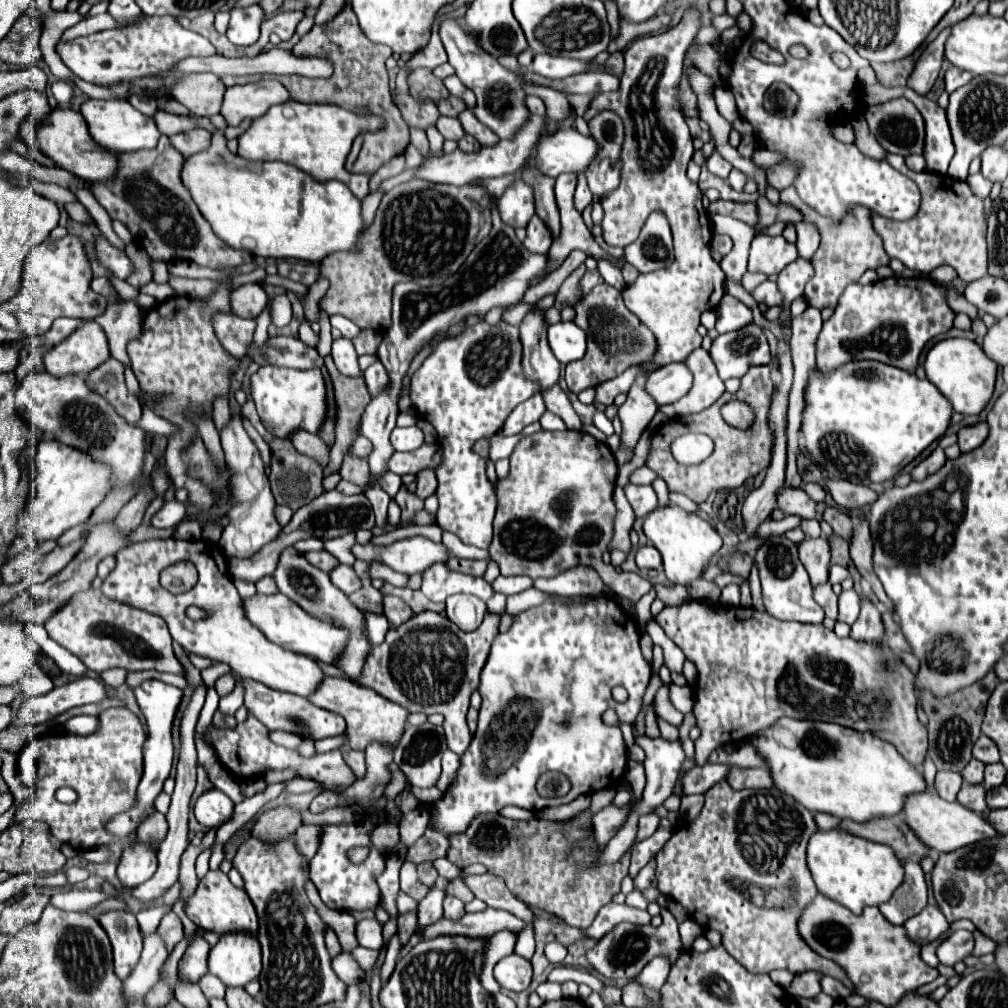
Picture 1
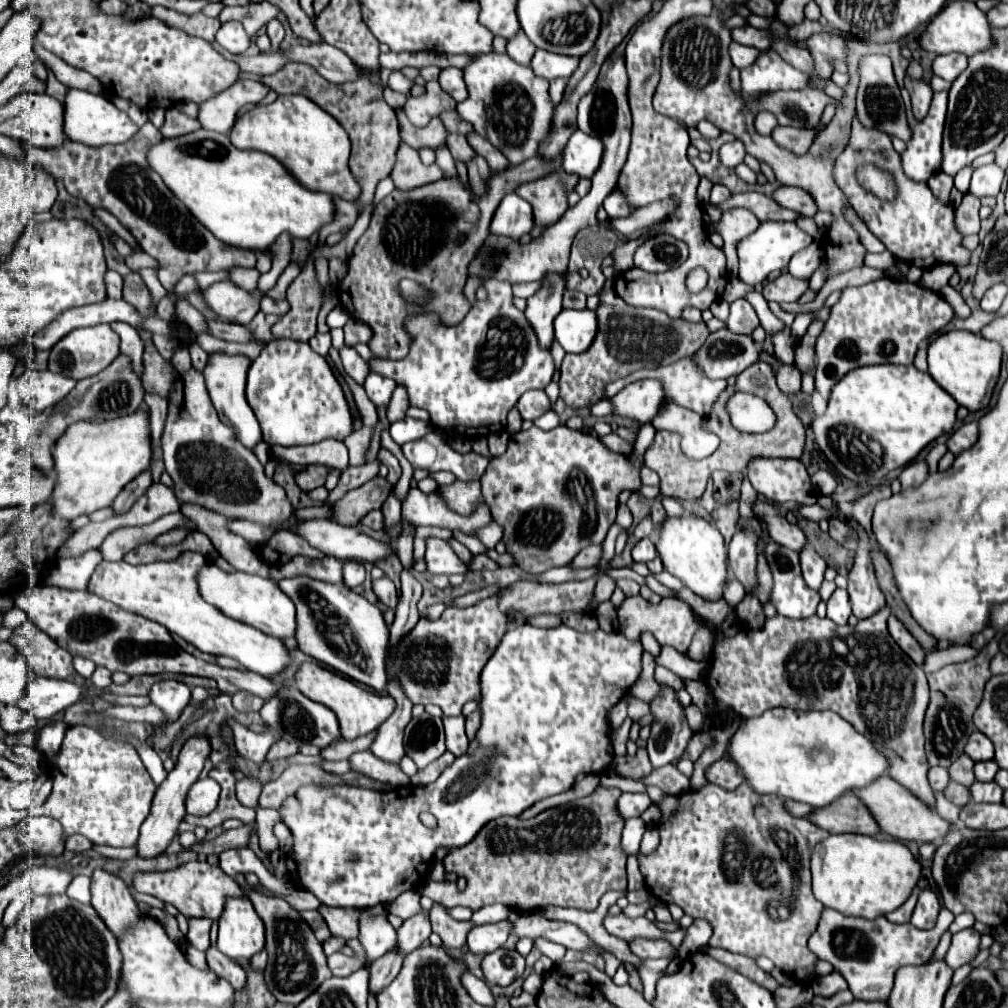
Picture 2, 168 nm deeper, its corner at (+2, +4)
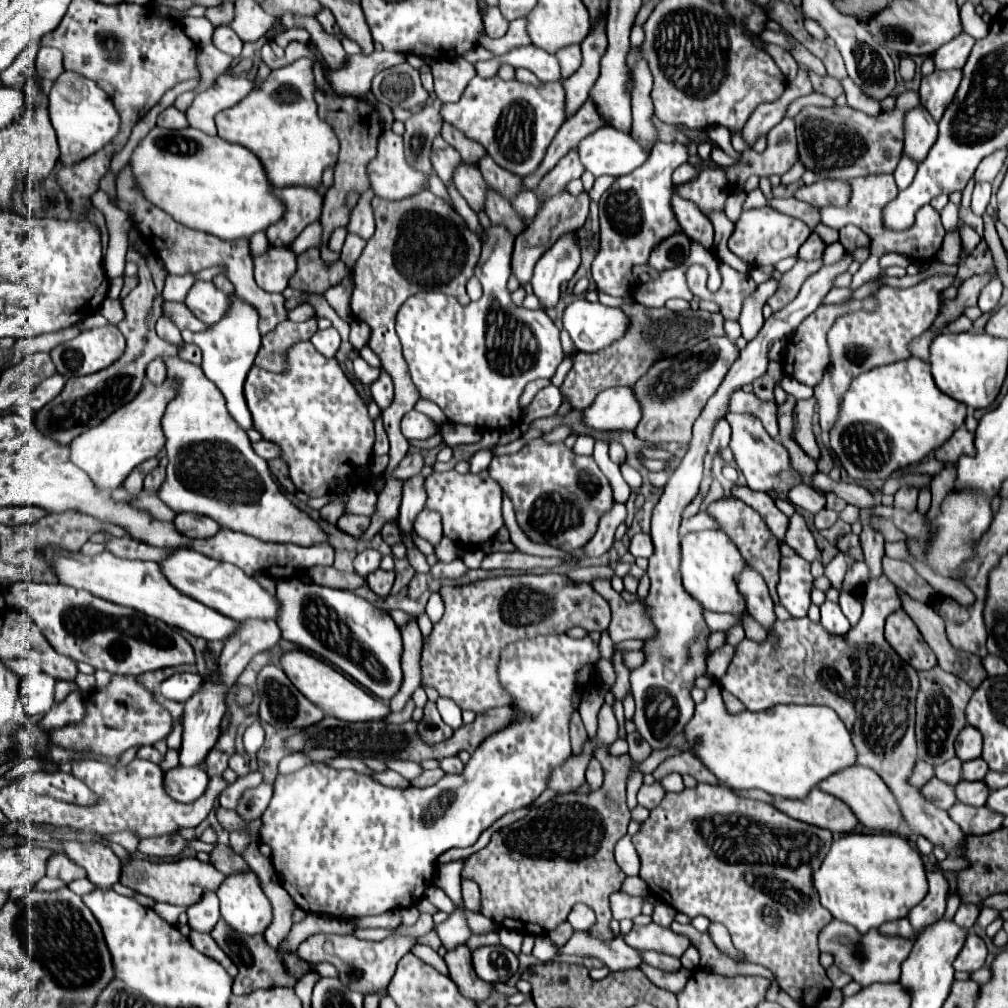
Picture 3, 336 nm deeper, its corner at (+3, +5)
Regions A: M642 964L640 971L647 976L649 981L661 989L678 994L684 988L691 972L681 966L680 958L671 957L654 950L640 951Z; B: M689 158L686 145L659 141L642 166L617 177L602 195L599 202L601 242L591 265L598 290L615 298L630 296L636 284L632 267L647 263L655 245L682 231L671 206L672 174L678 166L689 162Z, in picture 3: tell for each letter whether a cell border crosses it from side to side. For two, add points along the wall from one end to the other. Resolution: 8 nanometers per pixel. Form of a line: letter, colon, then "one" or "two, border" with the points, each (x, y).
A: two, border (642, 962), (644, 961), (647, 964), (664, 970), (676, 970), (681, 966)
B: one

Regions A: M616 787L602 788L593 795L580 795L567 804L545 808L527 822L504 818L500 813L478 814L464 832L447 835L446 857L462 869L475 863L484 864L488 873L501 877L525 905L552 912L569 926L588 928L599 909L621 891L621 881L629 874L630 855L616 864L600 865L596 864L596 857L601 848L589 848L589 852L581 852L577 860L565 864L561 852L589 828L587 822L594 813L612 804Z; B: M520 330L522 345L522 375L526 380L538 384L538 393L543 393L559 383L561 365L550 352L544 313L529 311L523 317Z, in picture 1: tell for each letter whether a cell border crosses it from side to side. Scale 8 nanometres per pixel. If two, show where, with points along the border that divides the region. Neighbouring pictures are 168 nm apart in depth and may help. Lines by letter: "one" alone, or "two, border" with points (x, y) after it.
A: two, border (592, 795), (586, 810), (567, 821), (550, 821), (536, 817)
B: one

